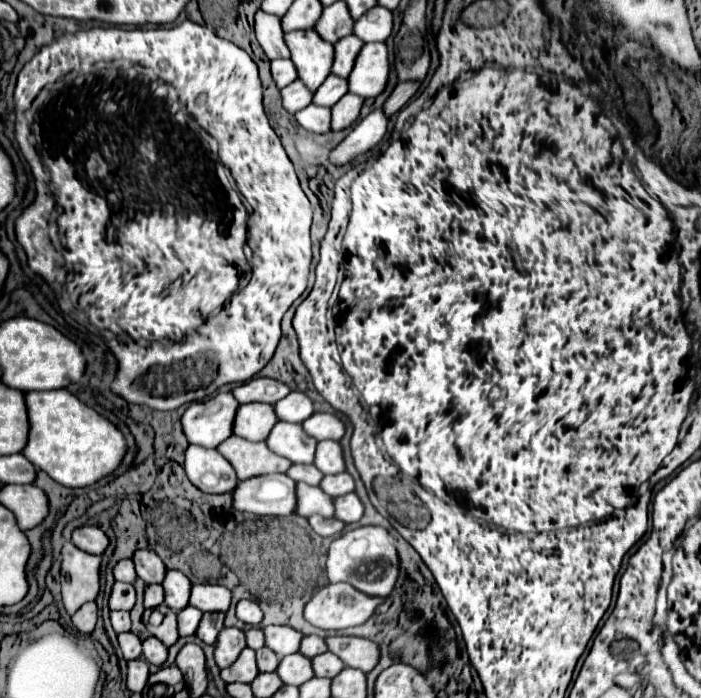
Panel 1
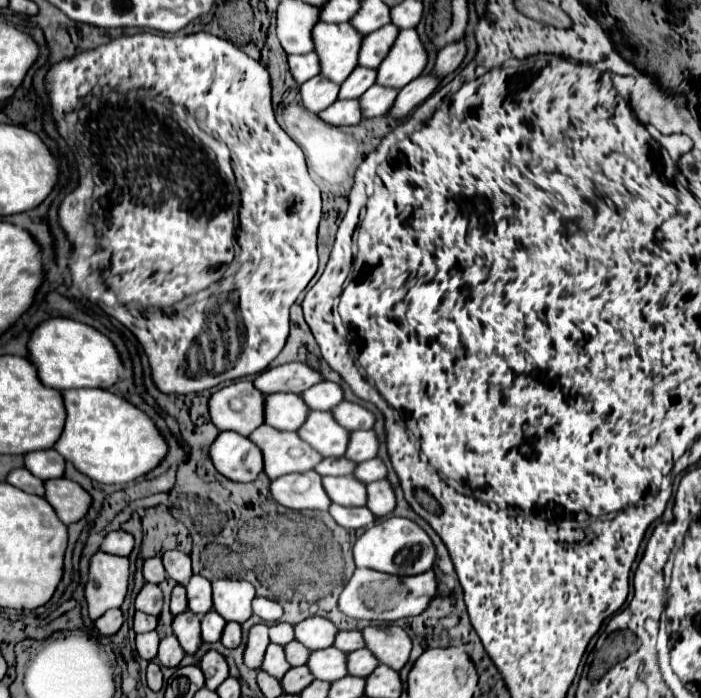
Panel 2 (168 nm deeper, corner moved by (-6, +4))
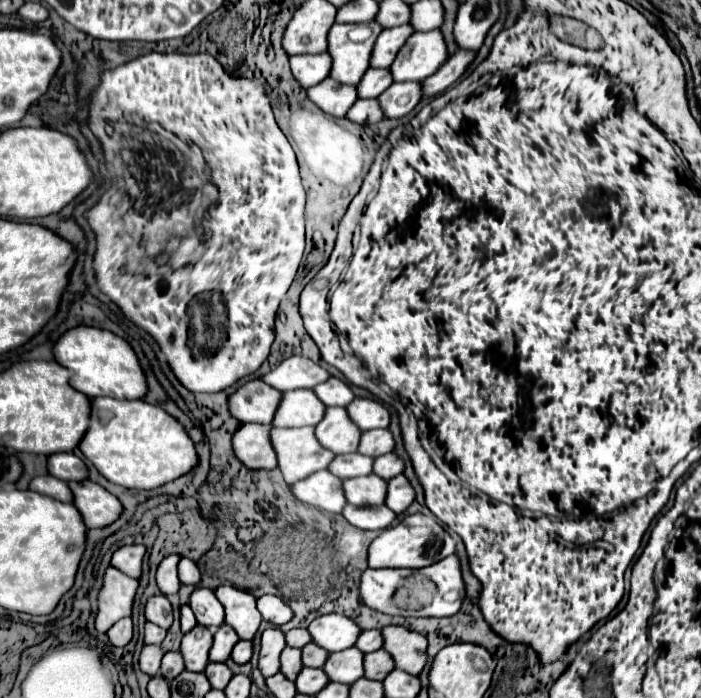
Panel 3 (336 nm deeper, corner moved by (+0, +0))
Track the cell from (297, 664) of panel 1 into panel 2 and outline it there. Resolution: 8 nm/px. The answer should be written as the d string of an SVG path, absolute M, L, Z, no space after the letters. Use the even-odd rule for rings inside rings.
M324 648L314 650L308 658L308 670L316 680L334 682L342 676L346 676L346 652L340 652L336 648Z

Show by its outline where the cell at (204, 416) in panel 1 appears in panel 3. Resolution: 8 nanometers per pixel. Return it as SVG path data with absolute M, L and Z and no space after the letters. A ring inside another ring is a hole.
M260 378L246 382L230 396L230 410L242 422L258 422L270 424L274 420L274 412L282 400L282 392L270 388L270 384L262 382Z

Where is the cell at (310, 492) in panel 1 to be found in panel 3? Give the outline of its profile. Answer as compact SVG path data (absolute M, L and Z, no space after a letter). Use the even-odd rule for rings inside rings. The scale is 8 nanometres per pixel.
M374 474L348 478L344 480L344 494L350 504L380 506L386 500L386 484L388 480L382 480L380 476Z

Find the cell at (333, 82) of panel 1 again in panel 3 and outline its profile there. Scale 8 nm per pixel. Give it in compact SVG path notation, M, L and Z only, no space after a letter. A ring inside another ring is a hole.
M370 68L358 84L358 96L360 98L378 98L386 88L390 88L392 82L394 80L390 76L390 70Z

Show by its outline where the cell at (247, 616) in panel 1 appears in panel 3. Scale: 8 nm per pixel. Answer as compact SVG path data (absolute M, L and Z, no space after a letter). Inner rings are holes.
M262 596L258 598L258 610L262 614L264 620L280 626L280 624L286 624L294 618L294 612L292 608L278 596Z

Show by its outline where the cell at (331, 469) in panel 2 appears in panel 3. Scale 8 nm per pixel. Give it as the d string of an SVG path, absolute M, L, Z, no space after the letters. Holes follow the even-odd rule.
M354 452L354 454L336 456L334 462L330 464L330 472L334 472L340 478L354 478L354 476L370 474L372 466L374 466L374 458Z

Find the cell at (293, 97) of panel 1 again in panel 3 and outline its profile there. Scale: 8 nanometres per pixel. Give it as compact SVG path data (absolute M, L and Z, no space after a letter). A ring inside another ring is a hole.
M326 78L320 84L308 88L308 96L326 114L344 118L346 112L350 110L350 104L354 104L354 100L358 100L358 90L356 90L356 86L338 84L336 80Z

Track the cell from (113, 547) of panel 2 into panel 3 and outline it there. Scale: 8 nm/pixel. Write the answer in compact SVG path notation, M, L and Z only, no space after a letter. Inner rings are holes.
M138 544L122 546L120 550L114 552L112 566L118 568L122 574L128 574L132 578L140 578L142 576L144 554L146 554L146 548L144 546L138 546Z

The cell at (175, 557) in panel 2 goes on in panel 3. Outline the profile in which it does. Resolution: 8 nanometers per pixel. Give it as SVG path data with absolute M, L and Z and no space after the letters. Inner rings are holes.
M182 558L180 560L178 576L180 576L182 584L190 584L190 586L198 586L200 584L200 568L190 558Z

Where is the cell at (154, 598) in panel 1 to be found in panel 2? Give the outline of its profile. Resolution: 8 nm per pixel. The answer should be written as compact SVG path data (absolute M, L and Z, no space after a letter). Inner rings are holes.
M176 584L170 594L170 612L178 614L182 610L186 610L186 590L182 584Z

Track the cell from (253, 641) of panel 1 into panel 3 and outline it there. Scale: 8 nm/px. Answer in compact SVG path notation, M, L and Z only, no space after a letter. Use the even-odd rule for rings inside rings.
M290 630L290 632L286 632L286 642L288 642L290 646L304 648L304 646L310 644L312 640L310 640L310 632L306 632L306 630Z

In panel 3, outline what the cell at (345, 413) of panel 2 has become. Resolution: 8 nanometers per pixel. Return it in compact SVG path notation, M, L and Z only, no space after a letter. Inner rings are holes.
M354 398L348 404L348 414L362 430L374 430L374 428L388 428L390 426L390 410L380 402L372 398Z

